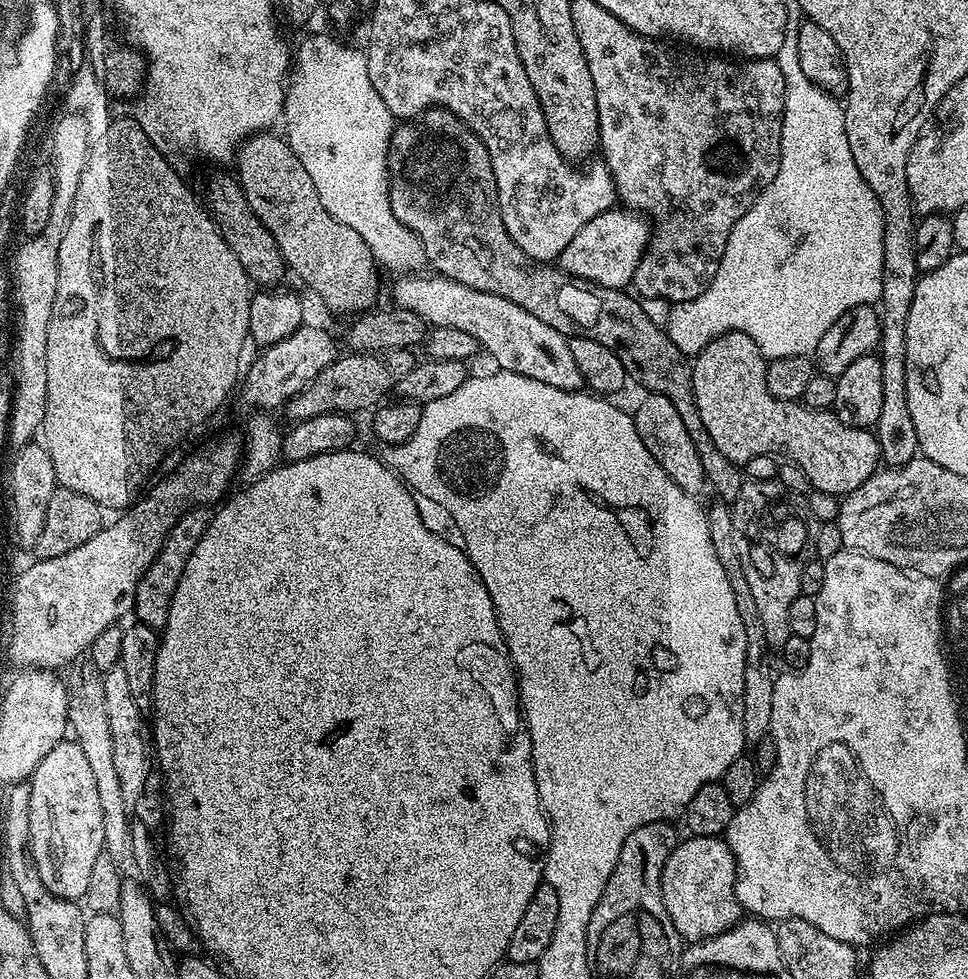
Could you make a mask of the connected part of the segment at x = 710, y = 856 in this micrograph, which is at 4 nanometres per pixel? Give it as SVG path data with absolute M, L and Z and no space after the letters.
M689 835L687 839L681 839L670 854L662 870L660 885L662 902L670 914L670 922L674 922L674 930L678 930L681 941L699 942L730 930L742 919L742 909L736 897L736 855L730 850L727 839L719 836Z

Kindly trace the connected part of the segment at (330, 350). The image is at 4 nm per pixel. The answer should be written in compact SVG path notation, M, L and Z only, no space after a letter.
M311 322L305 323L302 327L298 330L294 330L294 334L290 334L290 338L282 338L282 342L274 342L269 348L263 349L259 353L260 357L257 358L256 361L253 362L252 365L247 365L246 371L243 373L242 376L242 388L244 384L244 400L246 403L252 407L252 410L268 410L264 408L280 408L283 409L285 405L287 405L289 400L292 400L296 397L297 394L303 390L304 387L308 384L309 380L312 380L318 374L322 374L322 370L326 370L326 366L330 366L337 358L338 358L338 351L336 352L336 340L334 337L331 336L330 333L327 332L324 328L315 328Z

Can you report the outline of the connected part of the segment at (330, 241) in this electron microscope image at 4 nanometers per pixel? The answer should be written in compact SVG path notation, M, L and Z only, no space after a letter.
M265 130L248 137L234 157L234 172L246 194L246 202L250 202L250 210L254 210L262 226L274 234L274 242L278 242L278 250L291 275L293 272L330 311L351 314L368 311L377 303L375 300L380 292L381 272L370 246L362 242L362 234L358 234L358 230L350 230L350 226L338 222L338 218L334 218L334 214L322 206L322 198L318 198L318 190L314 190L314 182L306 166L302 166L298 154L294 154L287 139L283 135L275 136L274 133Z

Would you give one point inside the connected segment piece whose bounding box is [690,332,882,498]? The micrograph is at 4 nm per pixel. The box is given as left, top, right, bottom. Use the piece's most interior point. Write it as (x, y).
(745, 420)

